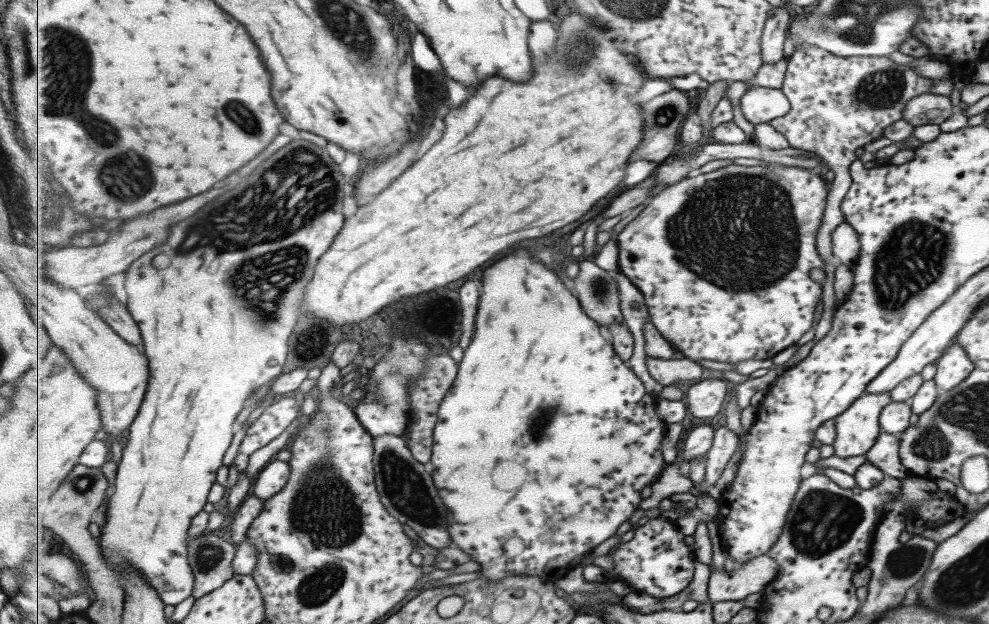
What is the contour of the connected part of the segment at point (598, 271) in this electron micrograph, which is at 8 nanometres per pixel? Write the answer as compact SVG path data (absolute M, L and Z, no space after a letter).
M584 260L580 264L578 276L573 280L575 292L579 295L579 300L582 302L583 308L587 311L587 316L593 318L600 325L607 327L613 323L625 323L625 318L622 312L622 297L616 275L618 271L609 271L597 266L591 260Z

